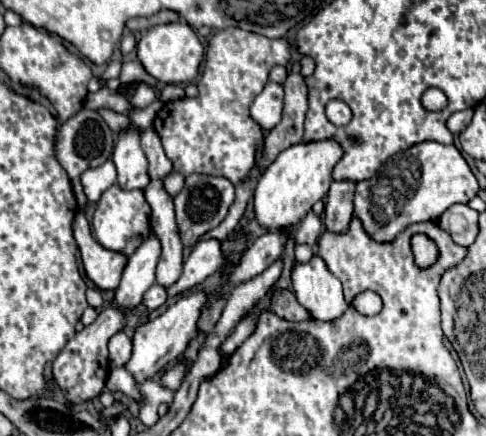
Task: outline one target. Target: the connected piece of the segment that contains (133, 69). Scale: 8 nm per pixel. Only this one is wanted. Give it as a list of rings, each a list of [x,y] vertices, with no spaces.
[[[135,60],[135,62],[125,62],[125,64],[123,64],[119,82],[121,82],[123,92],[127,92],[133,84],[139,84],[139,82],[145,82],[145,84],[149,84],[149,86],[153,86],[153,88],[157,86],[157,80],[151,78],[151,76],[143,70],[143,66],[141,66],[137,60]]]

